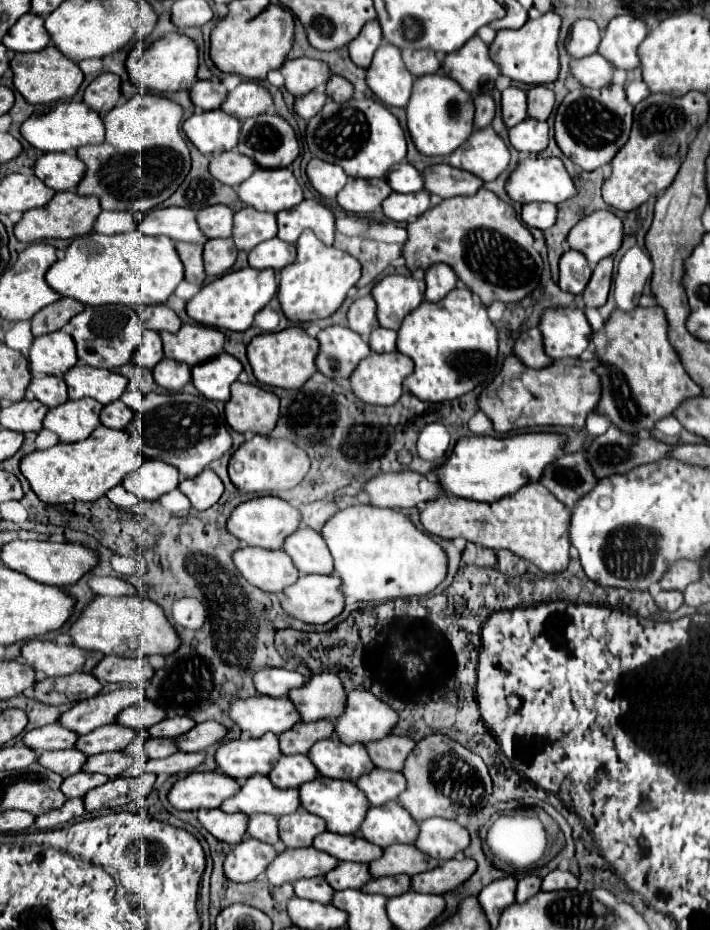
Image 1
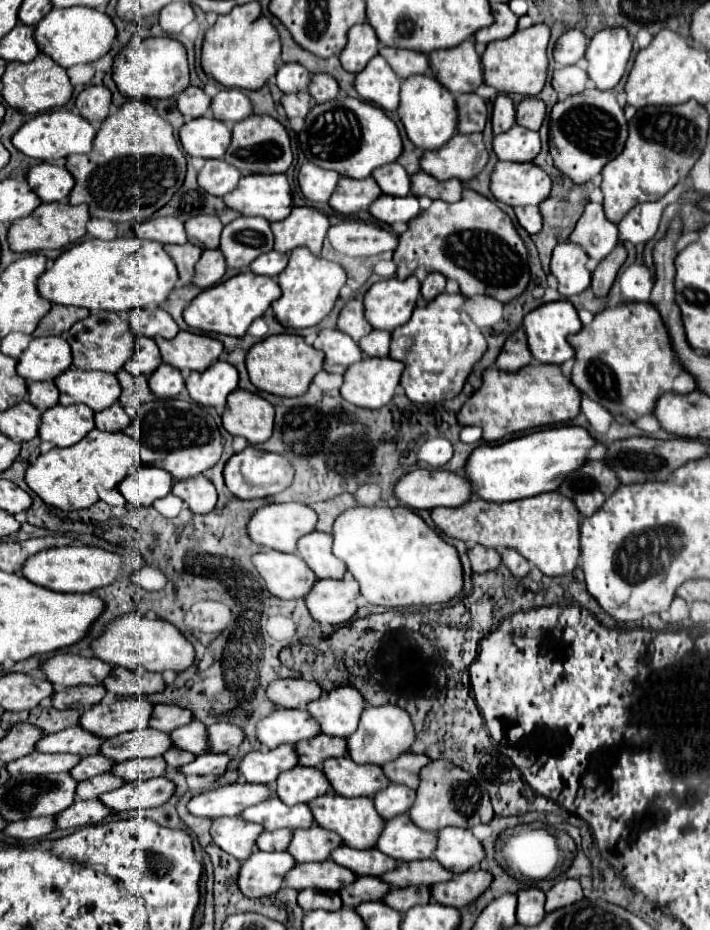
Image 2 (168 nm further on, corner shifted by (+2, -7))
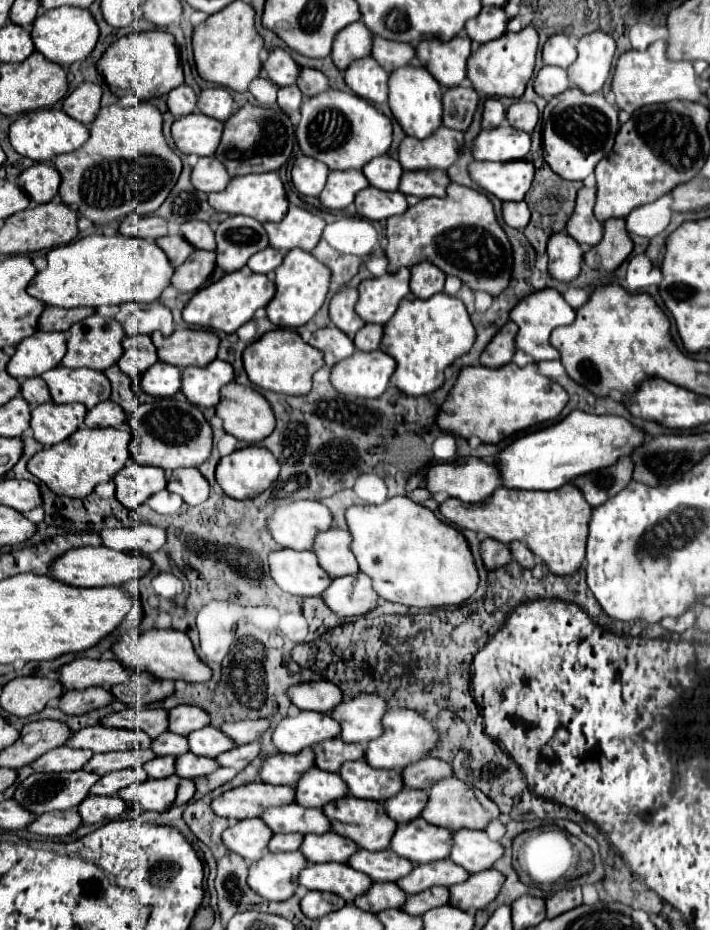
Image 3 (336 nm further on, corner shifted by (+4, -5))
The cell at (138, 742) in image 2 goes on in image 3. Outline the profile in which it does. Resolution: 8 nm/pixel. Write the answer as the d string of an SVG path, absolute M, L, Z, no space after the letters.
M164 732L164 736L158 736L156 740L152 740L152 750L158 756L182 756L186 754L188 748L188 738L180 736L180 734L172 734L172 732Z

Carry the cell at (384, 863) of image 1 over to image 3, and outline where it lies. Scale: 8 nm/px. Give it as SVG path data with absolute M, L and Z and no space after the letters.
M438 860L432 864L418 864L404 880L398 880L396 884L406 894L420 894L432 886L454 886L468 880L468 872L454 864L452 860Z

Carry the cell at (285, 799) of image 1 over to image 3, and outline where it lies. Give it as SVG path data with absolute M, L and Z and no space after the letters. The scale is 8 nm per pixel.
M286 804L278 808L268 808L262 814L264 822L278 834L326 834L332 830L328 816L322 810L300 808L300 804Z

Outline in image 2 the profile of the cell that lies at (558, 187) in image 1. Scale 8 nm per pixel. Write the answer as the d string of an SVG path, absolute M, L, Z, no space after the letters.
M498 162L490 190L496 200L508 206L540 206L552 190L550 176L536 164L516 164L516 162Z

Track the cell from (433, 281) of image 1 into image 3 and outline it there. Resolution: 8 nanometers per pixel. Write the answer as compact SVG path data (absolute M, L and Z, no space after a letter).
M420 262L412 268L412 278L410 278L410 290L416 298L430 298L444 288L446 274L440 272L432 262Z

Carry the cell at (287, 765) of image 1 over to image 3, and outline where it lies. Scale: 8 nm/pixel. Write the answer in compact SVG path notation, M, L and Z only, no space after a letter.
M312 768L296 784L296 802L304 808L324 808L328 802L348 796L344 780L334 772Z

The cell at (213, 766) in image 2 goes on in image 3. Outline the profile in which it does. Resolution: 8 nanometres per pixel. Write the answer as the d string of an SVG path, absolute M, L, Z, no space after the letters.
M252 742L252 744L236 746L232 752L224 752L216 760L222 766L230 766L230 768L236 768L236 770L244 770L258 754L260 754L260 742Z

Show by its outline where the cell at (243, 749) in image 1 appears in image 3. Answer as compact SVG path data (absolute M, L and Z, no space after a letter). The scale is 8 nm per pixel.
M306 748L304 752L296 756L288 754L276 754L268 760L264 760L262 770L260 770L260 780L268 784L288 784L296 786L300 776L314 768L314 750Z

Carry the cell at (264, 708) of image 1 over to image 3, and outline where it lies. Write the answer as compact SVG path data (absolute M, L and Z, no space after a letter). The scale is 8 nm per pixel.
M294 710L274 728L274 744L280 752L298 754L304 748L340 736L340 724L328 714Z

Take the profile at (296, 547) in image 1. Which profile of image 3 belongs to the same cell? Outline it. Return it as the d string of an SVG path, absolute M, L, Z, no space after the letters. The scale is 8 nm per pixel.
M330 528L328 532L320 532L320 536L316 536L316 544L312 550L318 556L320 566L332 578L356 574L360 570L356 556L350 550L350 542L352 542L352 534L340 528Z

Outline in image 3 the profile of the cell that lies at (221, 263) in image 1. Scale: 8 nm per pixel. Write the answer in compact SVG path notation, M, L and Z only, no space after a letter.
M194 250L192 256L184 264L180 264L180 268L174 270L170 286L174 286L180 294L200 290L216 266L214 258L216 258L214 252Z

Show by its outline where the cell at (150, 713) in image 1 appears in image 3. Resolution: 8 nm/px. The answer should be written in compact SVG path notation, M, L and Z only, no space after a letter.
M176 706L170 710L170 732L188 736L194 730L206 728L210 716L198 706Z

